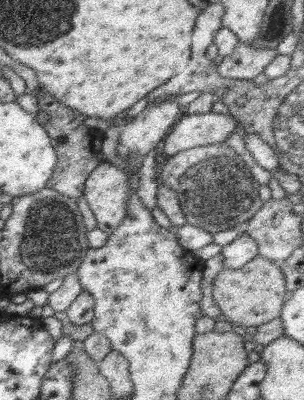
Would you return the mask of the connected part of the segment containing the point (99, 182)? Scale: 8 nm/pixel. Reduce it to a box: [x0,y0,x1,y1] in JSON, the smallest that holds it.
[83,160,132,235]

